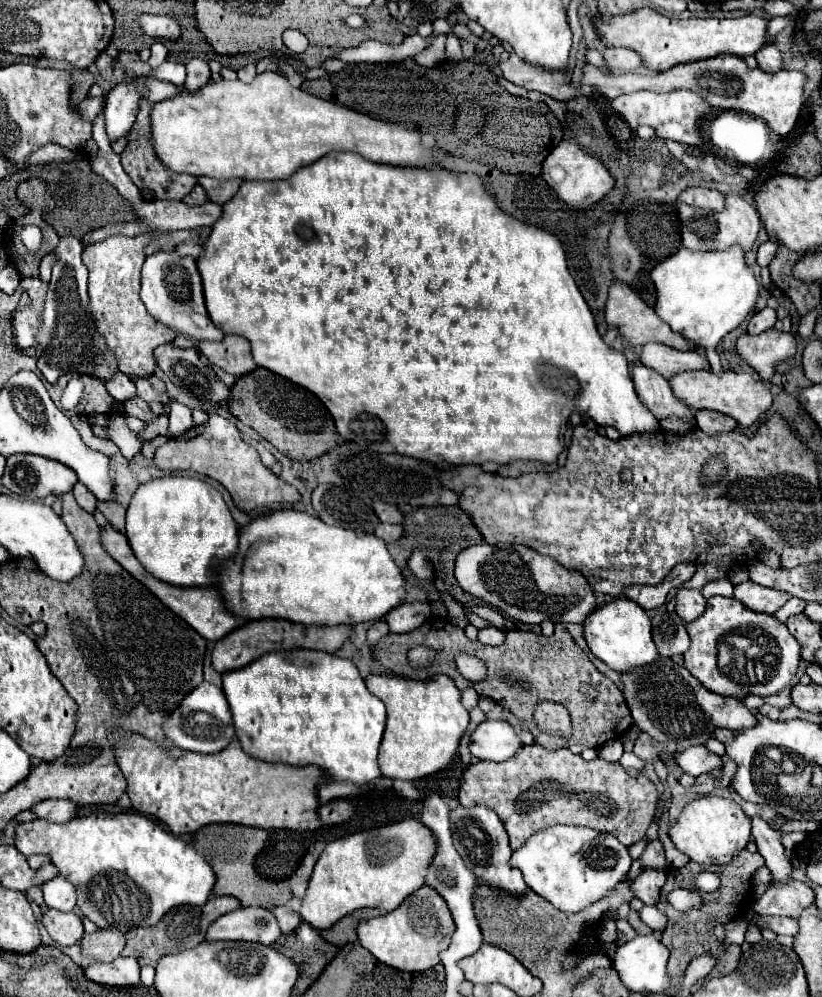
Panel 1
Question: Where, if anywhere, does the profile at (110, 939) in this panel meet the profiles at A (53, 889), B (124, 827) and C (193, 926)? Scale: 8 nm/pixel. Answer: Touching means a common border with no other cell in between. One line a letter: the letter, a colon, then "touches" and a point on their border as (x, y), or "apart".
A: apart
B: touches (113, 928)
C: touches (125, 944)

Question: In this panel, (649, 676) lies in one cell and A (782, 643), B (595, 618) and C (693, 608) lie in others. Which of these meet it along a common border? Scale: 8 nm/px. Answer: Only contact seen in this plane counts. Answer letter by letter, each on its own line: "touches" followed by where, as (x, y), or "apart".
A: touches (707, 688)
B: touches (640, 666)
C: apart

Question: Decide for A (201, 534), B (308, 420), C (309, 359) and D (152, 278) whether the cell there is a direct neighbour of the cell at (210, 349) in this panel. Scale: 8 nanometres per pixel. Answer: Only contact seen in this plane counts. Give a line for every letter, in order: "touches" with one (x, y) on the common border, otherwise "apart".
A: apart
B: touches (247, 372)
C: touches (249, 344)
D: touches (210, 340)

